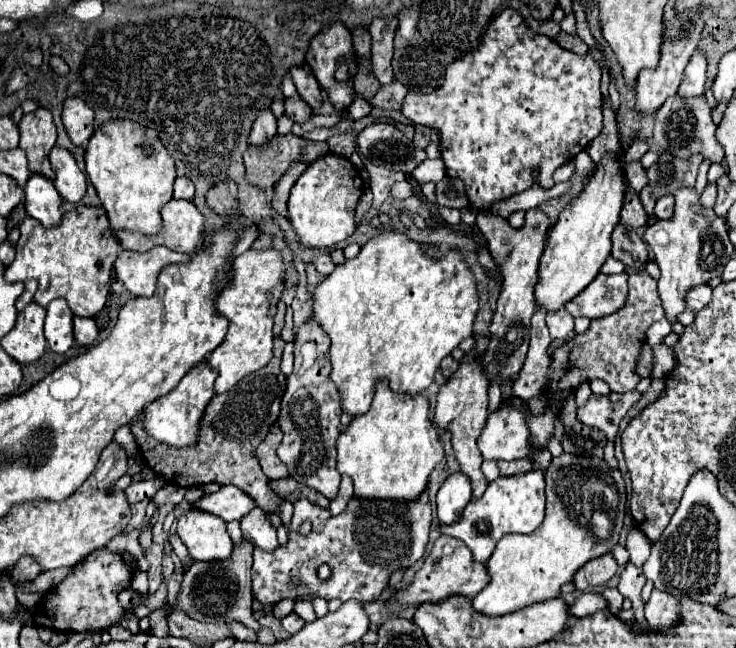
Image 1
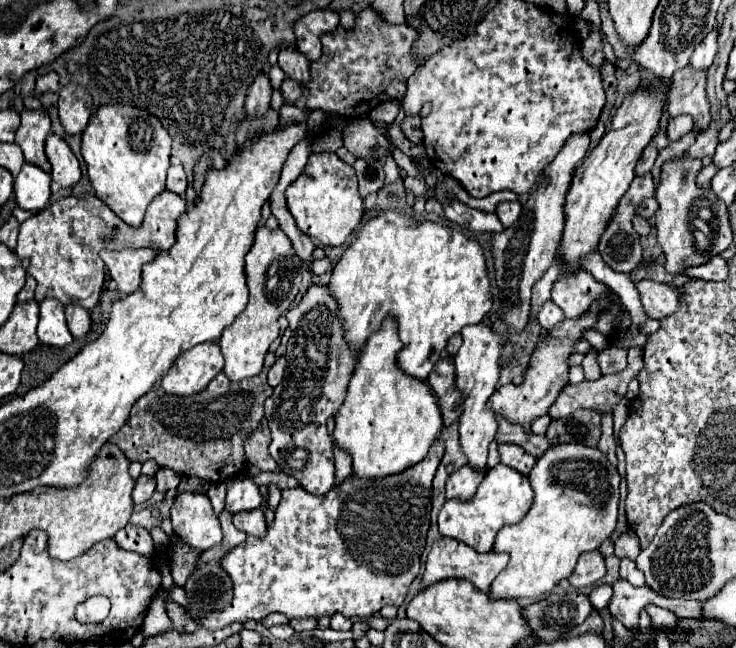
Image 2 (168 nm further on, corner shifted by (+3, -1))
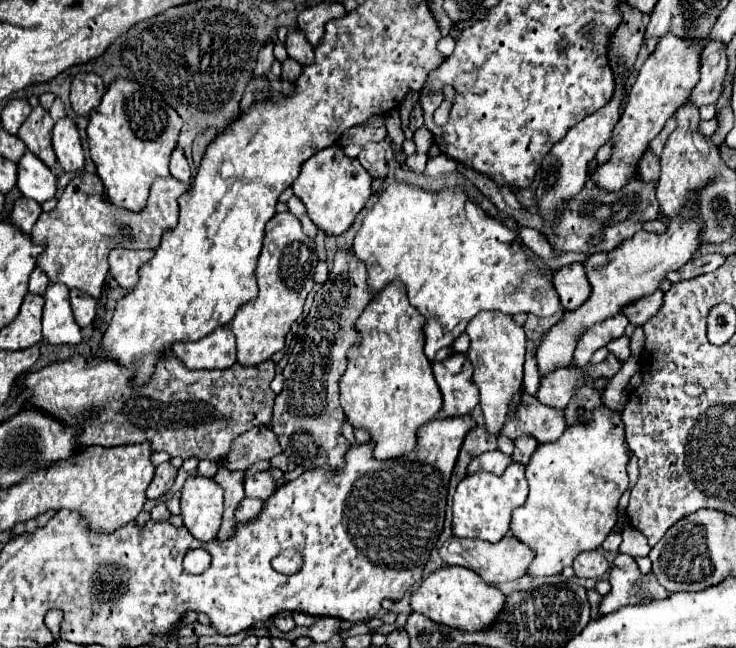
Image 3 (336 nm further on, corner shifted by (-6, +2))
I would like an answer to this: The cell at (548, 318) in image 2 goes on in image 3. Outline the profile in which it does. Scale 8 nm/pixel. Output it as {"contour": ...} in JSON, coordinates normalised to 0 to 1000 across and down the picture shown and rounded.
{"contour":[[[530,282],[514,313],[495,335],[492,350],[481,366],[478,394],[497,409],[500,449],[505,455],[516,452],[535,431],[552,443],[557,468],[579,489],[573,514],[579,523],[576,545],[584,560],[590,560],[590,551],[601,535],[611,535],[620,520],[630,514],[636,495],[652,480],[677,480],[688,486],[726,483],[731,489],[750,489],[764,477],[758,452],[745,434],[731,431],[715,443],[715,418],[731,415],[707,387],[701,360],[685,350],[679,338],[660,332],[647,313],[630,304],[628,295],[603,292],[601,298],[587,301],[552,282]]]}

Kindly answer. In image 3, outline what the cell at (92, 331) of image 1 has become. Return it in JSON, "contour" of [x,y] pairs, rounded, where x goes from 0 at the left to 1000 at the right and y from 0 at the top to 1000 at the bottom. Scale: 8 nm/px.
{"contour":[[[98,446],[95,449],[95,468],[98,468],[103,498],[109,505],[120,505],[130,486],[130,461],[120,458],[117,452],[109,452],[106,446]]]}

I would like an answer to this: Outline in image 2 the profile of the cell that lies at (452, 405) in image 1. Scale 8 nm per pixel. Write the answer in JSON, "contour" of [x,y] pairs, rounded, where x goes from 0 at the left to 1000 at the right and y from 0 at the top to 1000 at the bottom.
{"contour":[[[632,503],[626,509],[629,534],[618,546],[618,568],[621,568],[621,599],[629,605],[632,633],[624,645],[624,670],[626,670],[626,691],[632,704],[637,707],[637,716],[643,722],[656,725],[662,710],[662,691],[673,679],[675,667],[675,648],[664,630],[664,614],[675,602],[678,574],[683,562],[681,540],[689,531],[683,519],[670,512],[664,503]]]}

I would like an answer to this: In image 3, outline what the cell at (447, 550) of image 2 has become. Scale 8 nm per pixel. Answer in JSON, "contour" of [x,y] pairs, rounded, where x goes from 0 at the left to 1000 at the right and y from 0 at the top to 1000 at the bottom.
{"contour":[[[690,823],[682,835],[677,838],[663,838],[655,832],[625,832],[625,829],[611,829],[601,844],[598,844],[598,860],[603,866],[603,872],[622,872],[622,875],[633,875],[641,878],[644,884],[649,884],[660,900],[666,903],[677,903],[677,900],[688,900],[688,897],[698,897],[704,890],[709,890],[717,878],[717,872],[726,863],[723,847],[717,847],[712,838],[701,835],[701,829],[696,823]]]}

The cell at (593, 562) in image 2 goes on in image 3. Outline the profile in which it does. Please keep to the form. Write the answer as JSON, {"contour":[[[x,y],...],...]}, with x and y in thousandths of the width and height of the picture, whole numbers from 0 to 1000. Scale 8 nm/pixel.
{"contour":[[[793,850],[780,866],[783,890],[793,890],[793,894],[818,890],[826,878],[829,878],[826,863],[815,850]]]}

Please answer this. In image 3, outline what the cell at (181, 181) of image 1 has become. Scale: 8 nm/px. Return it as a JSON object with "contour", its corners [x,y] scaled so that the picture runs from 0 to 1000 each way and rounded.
{"contour":[[[245,227],[236,230],[234,236],[234,248],[231,248],[231,267],[234,273],[239,273],[242,279],[247,279],[250,285],[258,285],[261,282],[261,264],[258,264],[258,255],[247,236]]]}

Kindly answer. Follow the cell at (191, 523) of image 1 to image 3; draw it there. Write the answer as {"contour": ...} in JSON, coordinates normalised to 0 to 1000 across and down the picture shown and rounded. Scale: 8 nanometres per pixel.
{"contour":[[[258,733],[247,752],[247,801],[272,835],[293,832],[302,807],[302,752],[280,736]]]}

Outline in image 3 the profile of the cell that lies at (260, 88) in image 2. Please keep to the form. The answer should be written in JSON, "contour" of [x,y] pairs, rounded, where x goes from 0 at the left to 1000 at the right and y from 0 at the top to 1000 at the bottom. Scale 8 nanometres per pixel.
{"contour":[[[364,63],[364,69],[351,82],[351,97],[348,97],[348,106],[345,106],[345,119],[348,122],[359,122],[361,113],[370,106],[375,88],[370,85],[370,63]]]}

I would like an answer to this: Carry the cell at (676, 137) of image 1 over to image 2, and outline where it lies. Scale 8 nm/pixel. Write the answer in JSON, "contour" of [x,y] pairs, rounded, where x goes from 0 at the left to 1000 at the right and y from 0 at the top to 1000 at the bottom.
{"contour":[[[939,102],[925,105],[912,120],[912,142],[906,154],[906,176],[917,182],[923,176],[936,176],[944,182],[944,194],[952,194],[952,204],[966,188],[966,160],[958,145],[961,108],[944,108]]]}

